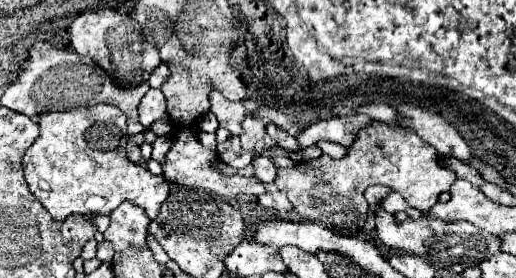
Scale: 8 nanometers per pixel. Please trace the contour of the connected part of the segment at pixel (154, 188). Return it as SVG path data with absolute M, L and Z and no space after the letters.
M110 105L78 107L74 111L50 111L40 115L40 135L22 157L24 179L30 193L48 209L56 221L68 215L110 215L124 199L142 207L150 219L156 219L160 205L170 193L170 183L164 175L152 175L144 165L132 163L126 157L126 117Z

